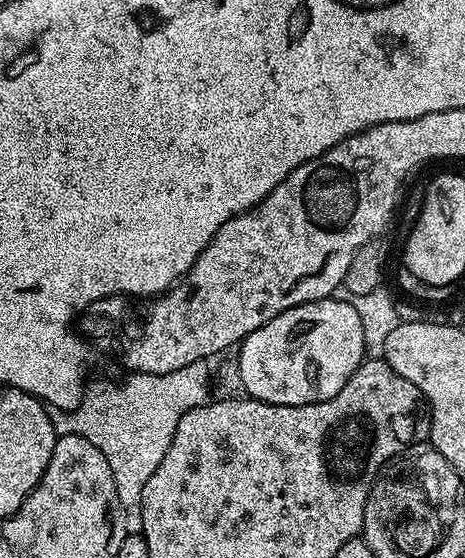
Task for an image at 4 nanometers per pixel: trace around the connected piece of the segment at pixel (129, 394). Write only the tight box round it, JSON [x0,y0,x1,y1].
[52,361,210,534]

